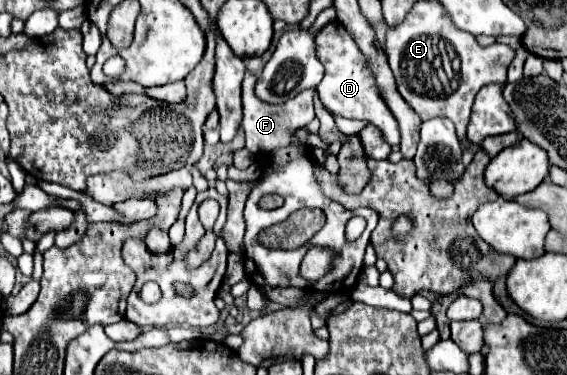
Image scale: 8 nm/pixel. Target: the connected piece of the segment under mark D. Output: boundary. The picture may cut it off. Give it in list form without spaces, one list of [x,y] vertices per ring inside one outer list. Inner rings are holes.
[[[333,21],[317,33],[315,51],[317,51],[317,59],[325,67],[325,77],[317,85],[317,93],[325,109],[345,119],[365,119],[381,129],[389,145],[399,145],[397,121],[393,113],[389,113],[385,101],[381,101],[381,95],[377,93],[377,85],[373,85],[373,77],[369,77],[369,69],[365,69],[365,61],[353,37],[349,37],[349,33],[345,33],[345,29],[337,21]]]

